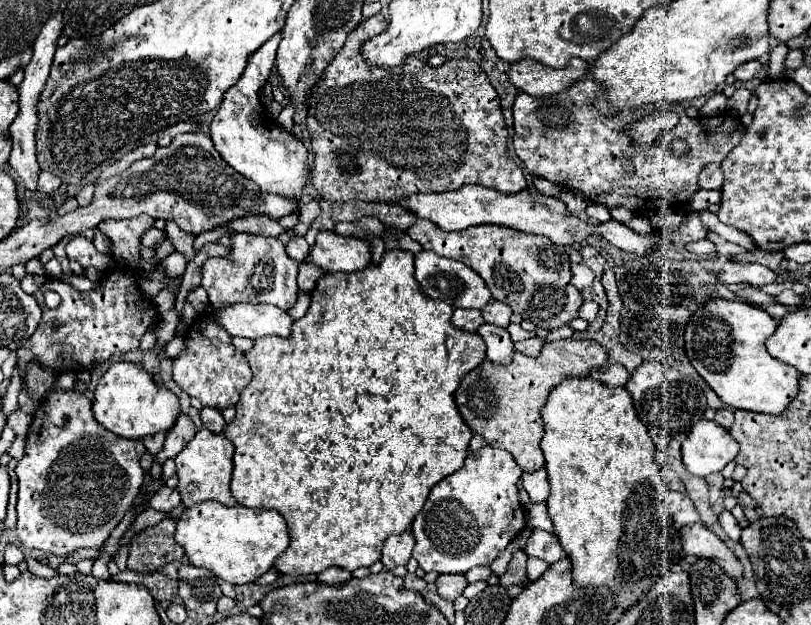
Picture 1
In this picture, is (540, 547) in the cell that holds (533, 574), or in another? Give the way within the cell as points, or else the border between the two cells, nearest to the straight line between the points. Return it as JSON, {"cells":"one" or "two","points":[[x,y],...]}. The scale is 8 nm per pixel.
{"cells":"two","points":[[529,556],[537,557],[538,559],[543,559],[544,561],[546,561],[546,563],[548,563],[549,566]]}

